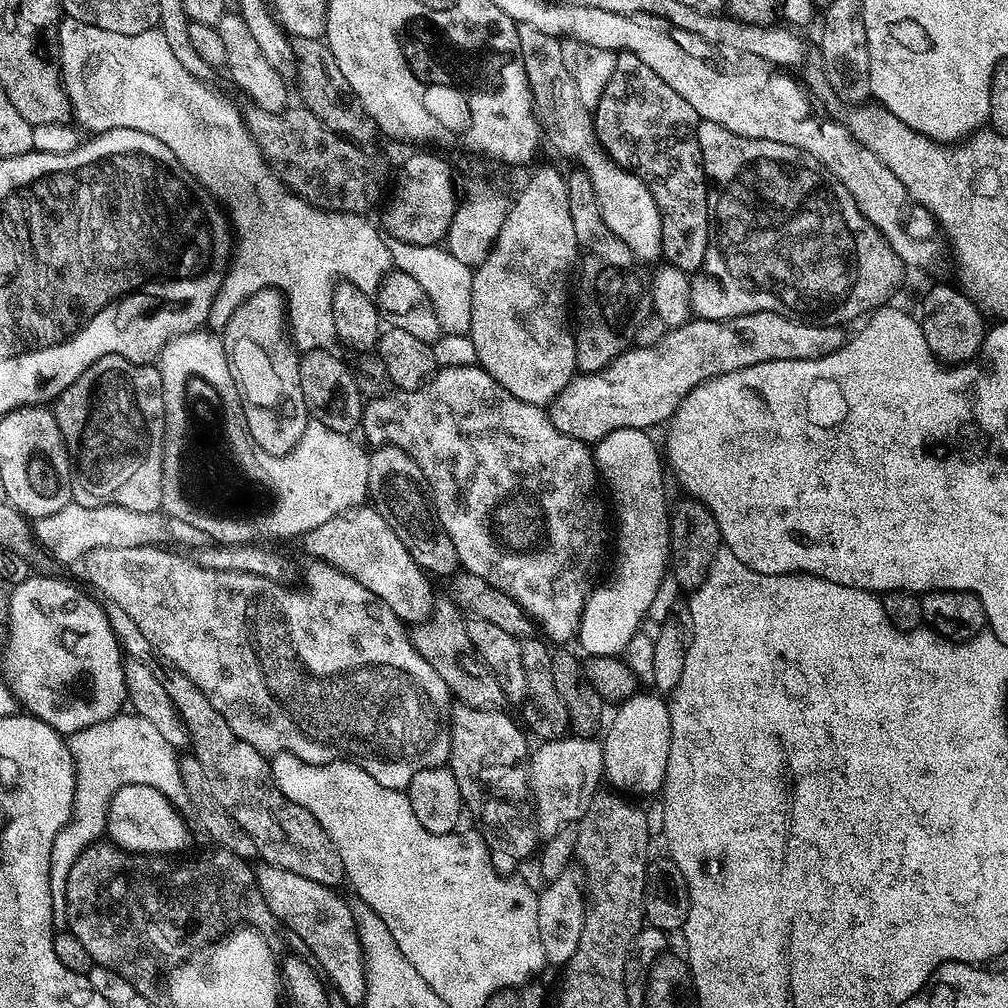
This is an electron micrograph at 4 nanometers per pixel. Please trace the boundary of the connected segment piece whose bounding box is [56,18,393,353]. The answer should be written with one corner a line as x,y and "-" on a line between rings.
64,18
60,21
60,27
56,29
56,47
58,49
58,63
60,65
60,80
64,84
64,93
68,96
68,106
71,115
73,116
80,112
80,116
75,119
75,123
81,129
85,129
88,124
92,124
88,132
95,134
96,108
116,108
116,112
104,112
104,120
108,120
108,124
132,124
130,130
142,130
142,134
150,134
154,138
158,138
158,142
170,146
170,154
174,154
174,158
178,158
178,162
182,162
185,170
230,211
230,218
234,223
234,230
238,235
238,241
235,243
234,255
231,257
228,265
228,273
224,275
224,281
218,290
218,294
214,296
214,302
209,304
210,314
208,315
207,327
217,334
223,333
224,327
230,322
234,312
244,302
266,288
273,288
284,298
290,339
293,345
301,353
310,352
315,348
331,349
337,343
334,318
332,317
332,295
336,290
338,281
353,284
358,290
372,294
379,289
380,284
384,281
384,277
393,271
390,250
386,250
386,242
381,229
377,225
376,229
370,221
364,220
368,218
365,218
363,215
355,212
328,212
325,208
316,208
312,204
307,204
301,196
291,192
282,183
280,177
273,172
272,165
265,159
262,150
256,144
256,139
248,132
248,125
244,122
241,109
236,109
226,97
219,96
212,88
207,88
209,85
205,81
200,80
194,74
190,74
190,70
186,70
186,66
182,66
182,62
178,62
177,56
170,50
170,45
166,43
166,38
156,28
146,30
142,34
114,34
114,30
102,30
98,26
90,26
86,22

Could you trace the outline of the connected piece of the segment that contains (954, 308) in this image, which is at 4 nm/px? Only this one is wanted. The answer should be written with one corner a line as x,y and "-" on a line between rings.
936,284
924,296
918,311
920,329
926,338
926,346
936,359
948,366
955,366
977,359
984,347
986,323
984,316
976,309
976,304
964,292
951,288
948,284

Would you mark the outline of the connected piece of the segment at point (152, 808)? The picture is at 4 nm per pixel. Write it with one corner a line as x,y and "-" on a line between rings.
123,787
112,795
106,832
111,843
125,852
176,854
188,840
188,828
179,816
173,805
153,787

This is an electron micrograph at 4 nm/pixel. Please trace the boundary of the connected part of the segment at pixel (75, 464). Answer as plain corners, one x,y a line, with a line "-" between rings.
106,354
98,358
88,368
83,369
80,375
73,379
72,383
65,387
64,391
57,395
54,401
54,411
58,430
62,430
64,445
68,451
68,460
72,464
72,500
82,506
120,506
126,510
138,512
161,511
162,502
166,497
162,490
162,470
164,469
164,407
162,406
162,378
159,367
151,363
139,364
134,360
122,358
119,354

